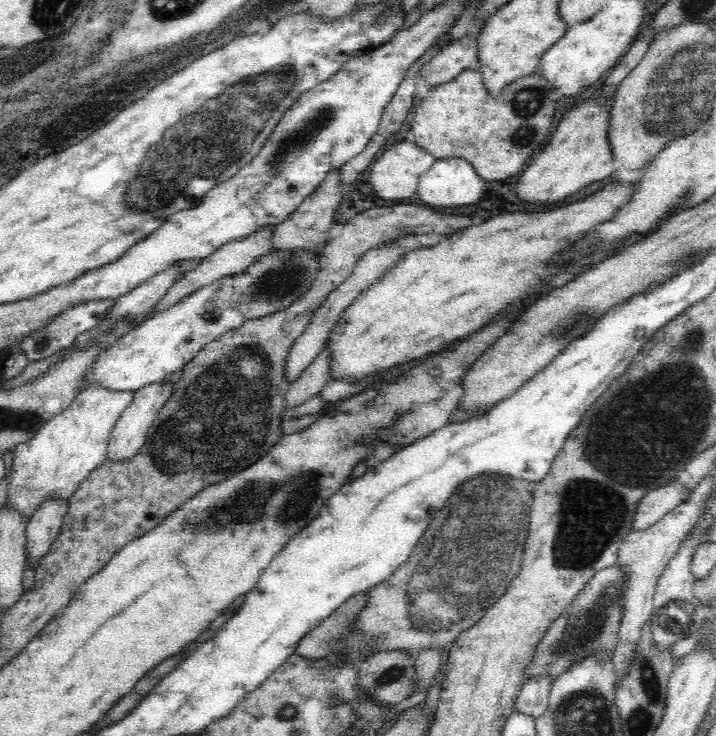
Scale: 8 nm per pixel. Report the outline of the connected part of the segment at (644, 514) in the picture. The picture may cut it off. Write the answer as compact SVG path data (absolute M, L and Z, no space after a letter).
M672 480L664 487L648 492L642 497L636 508L634 530L648 530L657 524L668 512L684 502L686 487L680 485L678 480Z

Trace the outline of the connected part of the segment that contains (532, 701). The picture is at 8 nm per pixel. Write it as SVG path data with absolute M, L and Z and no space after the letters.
M547 672L525 680L516 699L515 710L523 711L534 718L540 716L549 707L551 682Z

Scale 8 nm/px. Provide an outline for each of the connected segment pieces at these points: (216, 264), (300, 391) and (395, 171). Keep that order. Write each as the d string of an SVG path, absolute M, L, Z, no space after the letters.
M264 228L264 230L256 232L254 236L250 236L246 238L246 240L232 241L222 246L222 248L216 250L215 253L212 253L210 257L206 258L206 260L198 266L198 268L186 274L186 276L182 276L180 280L174 282L174 285L170 288L170 290L168 290L167 293L160 298L159 303L156 303L149 310L149 313L144 319L148 319L150 316L158 314L158 312L168 310L169 307L184 300L189 296L189 294L196 292L196 290L200 290L200 288L208 286L208 284L212 284L211 282L214 282L219 278L244 272L244 270L246 270L246 268L255 261L255 259L258 259L268 252L268 248L272 246L270 240L272 240L273 234L274 230L265 230Z
M325 348L288 386L284 398L285 407L293 408L319 394L329 381L329 354Z
M403 139L396 146L389 146L377 155L368 168L366 178L374 190L374 195L384 200L412 201L416 194L416 185L420 175L426 172L434 164L434 161L434 157L429 156L428 152L424 152L424 149Z

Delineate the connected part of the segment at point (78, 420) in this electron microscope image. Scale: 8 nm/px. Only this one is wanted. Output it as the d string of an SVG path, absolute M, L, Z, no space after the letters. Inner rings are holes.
M86 388L75 396L62 414L47 420L36 436L14 450L11 478L7 495L6 509L16 513L27 524L32 516L51 500L68 500L74 496L80 484L107 459L107 446L112 429L120 415L130 406L134 391L112 392L102 388Z

